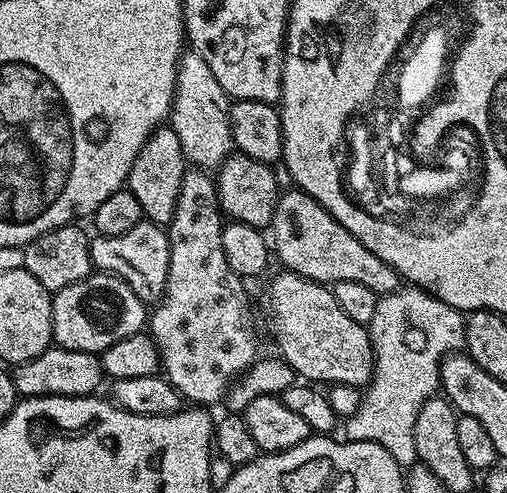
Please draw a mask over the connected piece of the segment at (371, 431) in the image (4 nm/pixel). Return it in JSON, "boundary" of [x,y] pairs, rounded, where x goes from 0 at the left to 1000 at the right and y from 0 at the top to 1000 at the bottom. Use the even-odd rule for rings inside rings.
{"boundary":[[[791,582],[750,602],[746,625],[738,631],[738,647],[730,647],[722,661],[736,704],[734,771],[716,791],[700,842],[684,848],[684,892],[746,899],[761,907],[769,923],[777,923],[791,947],[822,941],[817,899],[819,852],[832,822],[862,803],[870,787],[868,734],[882,720],[915,708],[915,645],[917,637],[888,623],[888,615],[872,615],[862,602],[850,602],[836,588],[819,582]]]}

